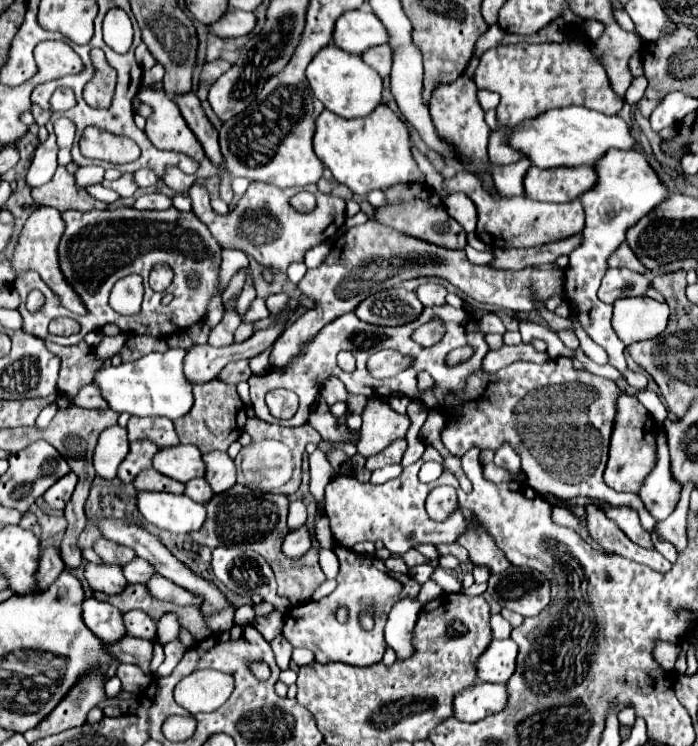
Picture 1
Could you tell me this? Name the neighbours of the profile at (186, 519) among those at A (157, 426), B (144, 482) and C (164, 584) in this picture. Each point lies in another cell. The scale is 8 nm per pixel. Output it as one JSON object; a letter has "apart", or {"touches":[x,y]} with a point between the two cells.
{"A":"apart","B":{"touches":[161,491]},"C":"apart"}

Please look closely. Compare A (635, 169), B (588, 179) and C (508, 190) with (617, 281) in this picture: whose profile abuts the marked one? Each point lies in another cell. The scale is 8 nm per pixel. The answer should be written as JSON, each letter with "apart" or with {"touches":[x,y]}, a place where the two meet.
{"A":{"touches":[598,289]},"B":"apart","C":"apart"}

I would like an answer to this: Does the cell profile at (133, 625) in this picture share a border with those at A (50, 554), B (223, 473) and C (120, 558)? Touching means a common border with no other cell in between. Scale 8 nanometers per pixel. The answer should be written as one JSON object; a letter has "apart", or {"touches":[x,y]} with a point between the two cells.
{"A":"apart","B":"apart","C":"apart"}

